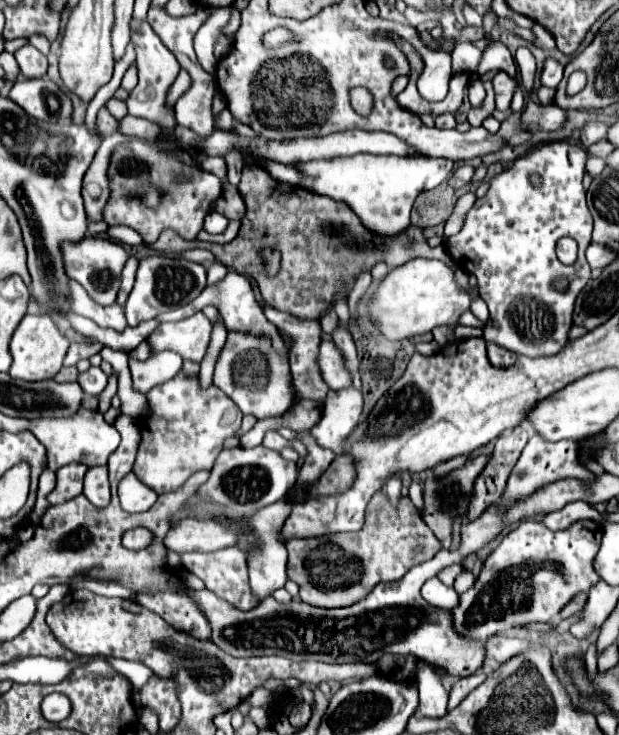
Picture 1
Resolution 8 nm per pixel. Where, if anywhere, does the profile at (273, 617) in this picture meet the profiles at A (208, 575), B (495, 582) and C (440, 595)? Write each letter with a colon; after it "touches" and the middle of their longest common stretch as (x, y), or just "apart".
A: touches (230, 603)
B: touches (460, 633)
C: touches (428, 601)

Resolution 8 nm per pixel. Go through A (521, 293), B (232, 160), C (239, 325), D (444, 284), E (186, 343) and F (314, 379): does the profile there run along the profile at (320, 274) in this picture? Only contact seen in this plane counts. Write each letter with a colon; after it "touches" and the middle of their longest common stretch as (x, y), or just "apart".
A: touches (450, 255)
B: touches (240, 175)
C: touches (239, 273)
D: touches (426, 258)
E: apart
F: touches (291, 314)

